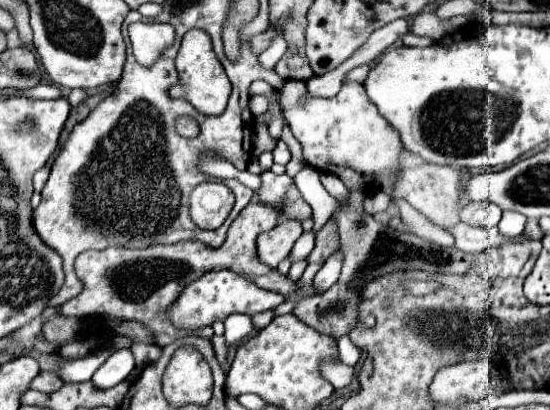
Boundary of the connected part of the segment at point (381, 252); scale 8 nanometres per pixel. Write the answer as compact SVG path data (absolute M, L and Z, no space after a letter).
M356 189L352 195L352 201L346 205L340 205L338 211L332 215L332 219L338 225L340 249L344 251L344 263L342 263L342 273L340 273L338 283L332 285L322 295L312 295L312 297L298 301L298 305L294 309L294 315L300 321L310 325L318 333L330 335L334 339L348 335L358 325L360 295L362 295L364 285L370 283L372 279L394 273L394 271L410 271L410 269L454 275L454 273L466 273L472 265L472 257L458 251L456 247L442 247L442 245L426 241L410 231L398 231L386 223L376 221L372 215L364 213L364 209L362 209L364 197L366 197L366 193Z

